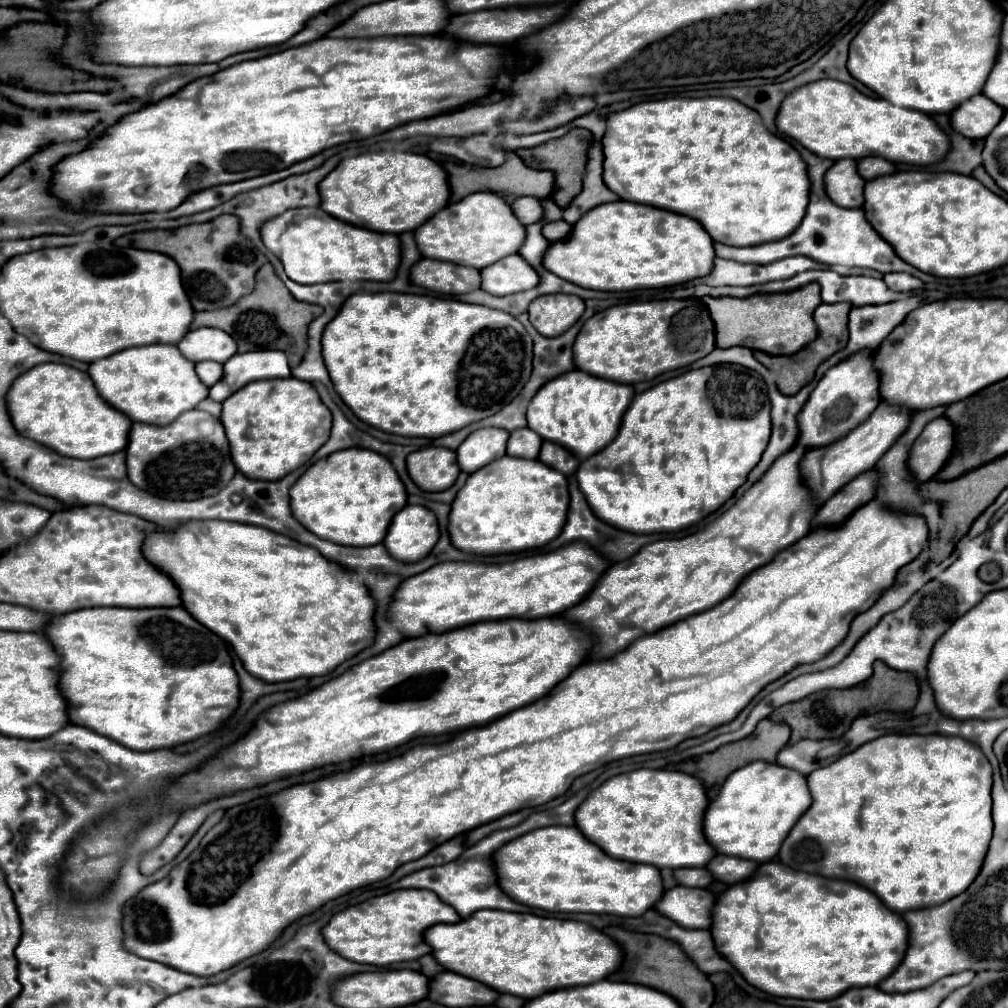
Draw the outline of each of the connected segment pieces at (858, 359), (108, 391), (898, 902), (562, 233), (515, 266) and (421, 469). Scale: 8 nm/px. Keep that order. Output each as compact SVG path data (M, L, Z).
M864 350L860 352L860 356L850 356L846 362L830 368L818 382L818 386L812 390L808 402L798 414L798 444L802 444L804 450L832 444L848 436L852 428L866 422L878 404L880 398L876 384L876 368L872 368L872 352Z
M150 344L116 352L92 362L88 374L100 396L120 412L128 414L134 422L164 426L176 420L182 412L196 408L200 400L208 398L208 388L196 376L194 364L184 360L176 346L168 344Z
M884 734L872 742L866 742L858 750L840 756L836 762L818 768L816 772L808 774L808 786L812 792L812 806L808 812L796 822L796 826L790 830L788 838L784 840L780 848L780 862L788 864L790 868L802 870L802 872L812 872L820 876L830 876L830 878L840 878L840 880L852 880L870 892L874 892L892 912L904 914L912 908L928 908L942 904L944 900L950 900L958 894L962 894L974 878L980 874L980 868L984 864L984 858L988 854L988 844L992 840L992 766L984 752L976 746L970 744L964 738L956 736L942 736L942 734Z
M560 220L560 222L548 222L548 224L544 224L542 232L544 232L546 240L560 242L560 240L568 238L568 234L572 232L572 226L568 222L564 222L564 220Z
M520 254L506 256L504 260L492 264L492 268L482 270L482 290L494 296L530 290L538 284L538 280L540 276L536 274L536 270L528 262L524 262Z
M424 448L406 458L408 476L424 492L442 492L450 488L460 474L456 452L448 448Z

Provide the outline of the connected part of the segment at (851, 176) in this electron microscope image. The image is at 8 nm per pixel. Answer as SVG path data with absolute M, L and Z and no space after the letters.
M838 160L824 176L830 200L842 208L862 208L864 180L858 174L856 160Z

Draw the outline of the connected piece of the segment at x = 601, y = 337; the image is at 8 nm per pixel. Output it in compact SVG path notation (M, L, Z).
M700 300L632 302L602 310L584 322L574 342L574 366L590 376L636 384L690 366L714 348L714 324Z

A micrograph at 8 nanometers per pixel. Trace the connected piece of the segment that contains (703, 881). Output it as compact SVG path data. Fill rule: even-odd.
M680 868L674 870L674 878L678 884L692 886L692 888L708 888L712 884L712 874L708 868Z

